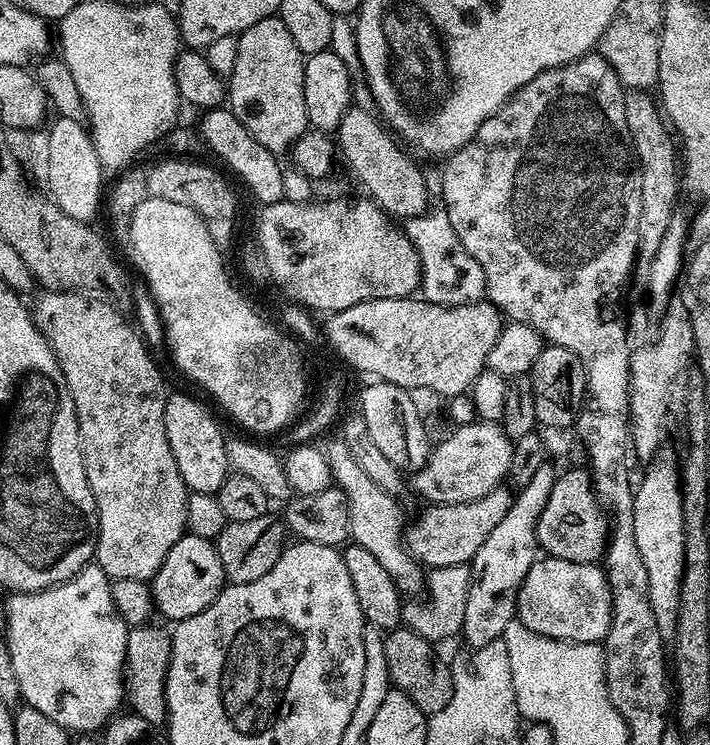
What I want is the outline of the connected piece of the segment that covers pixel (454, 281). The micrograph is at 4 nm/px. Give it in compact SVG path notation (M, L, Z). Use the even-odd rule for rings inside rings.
M432 208L422 215L409 217L404 224L407 236L411 244L418 250L420 262L420 294L429 304L442 305L444 307L456 307L458 305L476 304L485 299L487 295L487 284L485 275L482 273L482 266L471 257L462 242L458 239L458 234L454 231L454 226L450 223L449 215L442 208Z

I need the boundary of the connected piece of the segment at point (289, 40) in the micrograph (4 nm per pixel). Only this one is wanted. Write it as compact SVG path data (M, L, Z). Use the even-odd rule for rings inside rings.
M279 15L254 22L254 26L236 36L236 41L238 59L226 80L227 107L266 150L287 153L310 127L304 93L306 57L298 50L290 30L286 30L286 22L282 22Z

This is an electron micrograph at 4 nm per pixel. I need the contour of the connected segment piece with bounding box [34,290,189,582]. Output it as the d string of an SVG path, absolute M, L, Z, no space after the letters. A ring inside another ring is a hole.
M59 290L41 291L41 296L34 304L34 319L40 328L41 334L48 339L52 352L56 355L58 366L66 378L66 386L74 398L74 410L78 418L78 434L80 435L80 449L86 466L86 478L90 482L90 490L94 494L94 502L98 510L98 526L100 533L96 539L95 563L112 580L143 580L151 581L156 572L162 566L166 554L170 554L170 546L178 542L186 535L188 523L186 522L186 502L189 490L182 482L182 474L178 474L178 462L174 462L174 450L170 450L170 438L166 438L166 422L164 411L168 401L169 389L164 389L164 376L160 373L158 365L152 361L146 345L140 341L140 336L127 324L125 317L116 309L110 307L105 300L93 300L85 296L83 292L62 292Z

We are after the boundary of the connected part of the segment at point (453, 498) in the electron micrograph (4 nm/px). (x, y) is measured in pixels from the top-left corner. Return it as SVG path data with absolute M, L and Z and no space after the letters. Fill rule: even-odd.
M477 419L470 424L461 424L451 429L453 432L433 447L428 453L428 460L417 472L411 473L410 488L413 488L422 499L428 500L429 505L457 504L458 502L470 502L490 494L490 490L501 487L505 483L510 470L510 458L512 457L513 440L504 433L499 423Z

